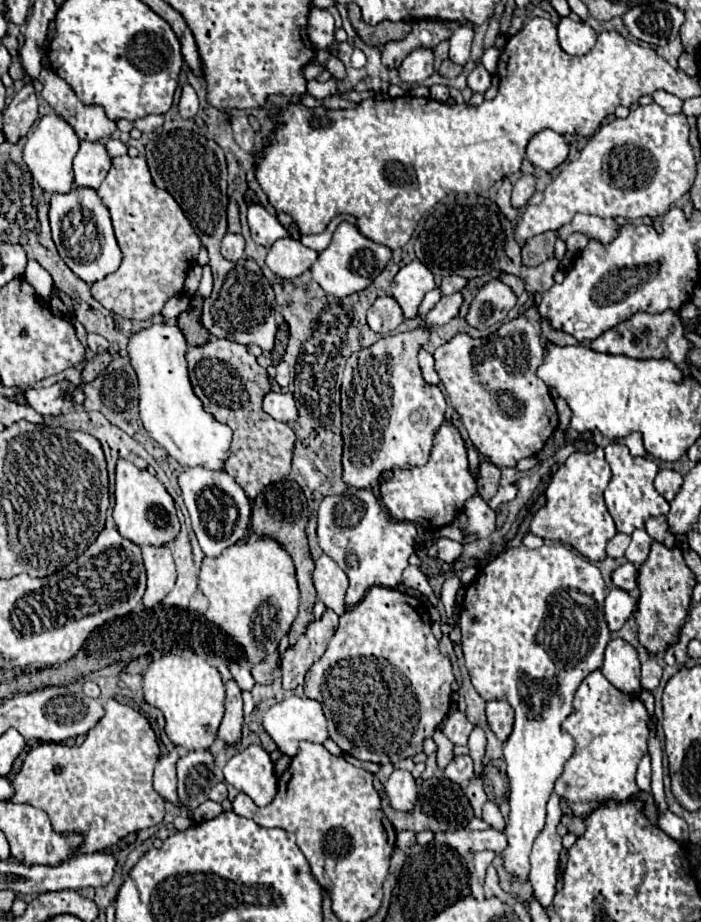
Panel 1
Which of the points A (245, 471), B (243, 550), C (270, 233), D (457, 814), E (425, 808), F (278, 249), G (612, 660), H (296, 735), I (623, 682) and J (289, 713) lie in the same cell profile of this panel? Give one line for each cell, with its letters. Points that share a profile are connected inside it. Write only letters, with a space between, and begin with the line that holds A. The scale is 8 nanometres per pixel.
A
B
C
D E
F
G I
H J

